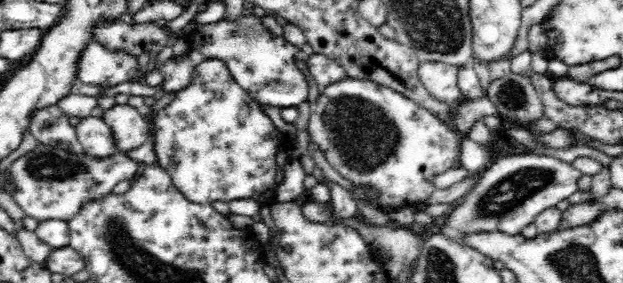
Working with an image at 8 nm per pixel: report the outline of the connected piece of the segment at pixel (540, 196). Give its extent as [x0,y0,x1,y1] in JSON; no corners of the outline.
[439,152,582,245]

